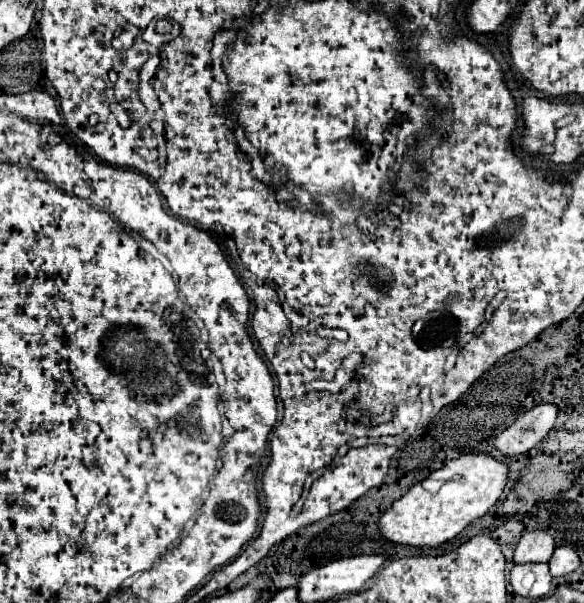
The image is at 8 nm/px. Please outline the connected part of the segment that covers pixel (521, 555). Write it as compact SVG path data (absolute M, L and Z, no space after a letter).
M543 529L527 531L515 549L515 563L547 563L555 551L555 541Z

